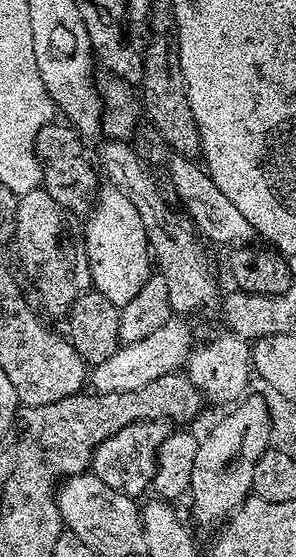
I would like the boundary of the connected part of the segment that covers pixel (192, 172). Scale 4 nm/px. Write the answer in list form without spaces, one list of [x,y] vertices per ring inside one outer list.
[[[174,153],[170,154],[169,157],[167,171],[171,185],[187,209],[188,218],[200,233],[200,236],[219,245],[229,245],[228,247],[252,244],[257,237],[254,228],[251,227],[251,223],[247,222],[247,217],[240,214],[240,210],[236,208],[235,203],[232,203],[231,199],[228,199],[227,195],[219,190],[213,177],[192,158]]]

